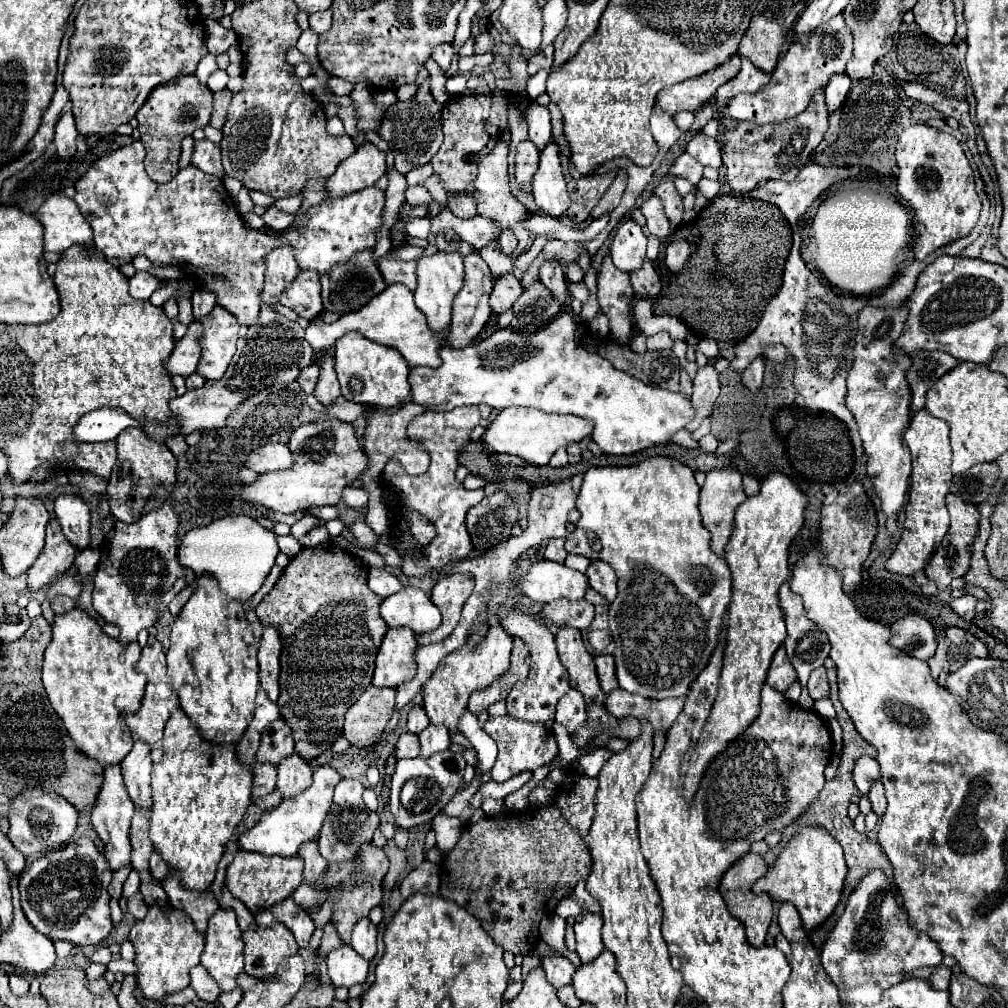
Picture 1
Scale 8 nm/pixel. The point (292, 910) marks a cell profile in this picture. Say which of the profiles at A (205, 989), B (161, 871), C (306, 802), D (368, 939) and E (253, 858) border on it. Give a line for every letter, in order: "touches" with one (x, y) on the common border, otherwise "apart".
A: apart
B: apart
C: apart
D: apart
E: touches (273, 905)

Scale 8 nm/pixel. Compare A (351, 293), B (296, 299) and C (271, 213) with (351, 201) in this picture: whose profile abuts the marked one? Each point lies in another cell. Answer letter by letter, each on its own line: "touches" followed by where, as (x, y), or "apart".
A: touches (346, 261)
B: touches (312, 269)
C: touches (285, 229)

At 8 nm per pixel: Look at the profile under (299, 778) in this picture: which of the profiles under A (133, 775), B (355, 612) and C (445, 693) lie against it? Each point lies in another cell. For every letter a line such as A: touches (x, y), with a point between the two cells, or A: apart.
A: apart
B: touches (301, 757)
C: apart

